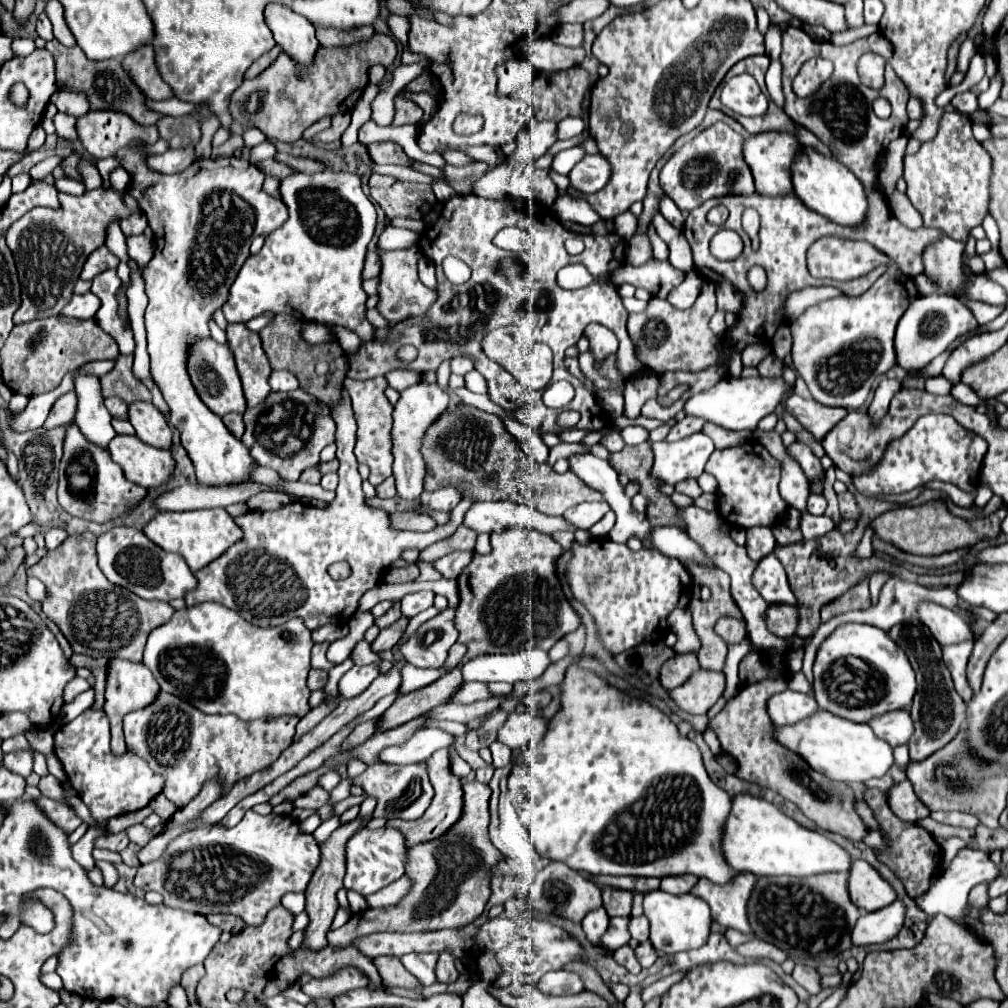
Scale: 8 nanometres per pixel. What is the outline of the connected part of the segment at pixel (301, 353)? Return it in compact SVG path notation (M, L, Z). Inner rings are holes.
M276 315L274 321L260 331L264 353L270 361L270 367L274 371L286 369L294 373L300 381L300 387L316 397L318 401L324 401L330 409L334 409L342 399L342 381L348 373L348 357L344 349L338 343L322 343L322 345L308 345L300 339L300 321L292 315ZM318 363L326 363L324 369L318 367Z

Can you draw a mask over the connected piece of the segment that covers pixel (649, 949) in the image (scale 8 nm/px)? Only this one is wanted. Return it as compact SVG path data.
M644 941L644 943L640 943L638 947L636 947L636 959L638 959L638 963L644 967L644 969L648 969L654 961L656 961L656 951L654 951L654 947L652 947L652 943L650 941Z

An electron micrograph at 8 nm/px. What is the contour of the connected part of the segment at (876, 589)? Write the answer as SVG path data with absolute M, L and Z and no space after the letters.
M876 573L870 577L870 595L872 595L872 605L878 601L878 595L880 595L880 589L884 585L884 581L888 579L888 575L884 573Z

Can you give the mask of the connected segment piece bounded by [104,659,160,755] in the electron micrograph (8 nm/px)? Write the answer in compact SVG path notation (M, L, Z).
M110 659L110 667L108 667L108 681L106 681L106 703L104 703L104 713L110 719L111 727L111 750L114 755L123 755L127 746L123 732L122 717L130 711L138 711L144 705L154 703L154 697L160 693L160 685L158 681L154 681L154 675L150 673L150 669L146 669L146 665L142 663L132 663L132 661L124 661L124 659Z

